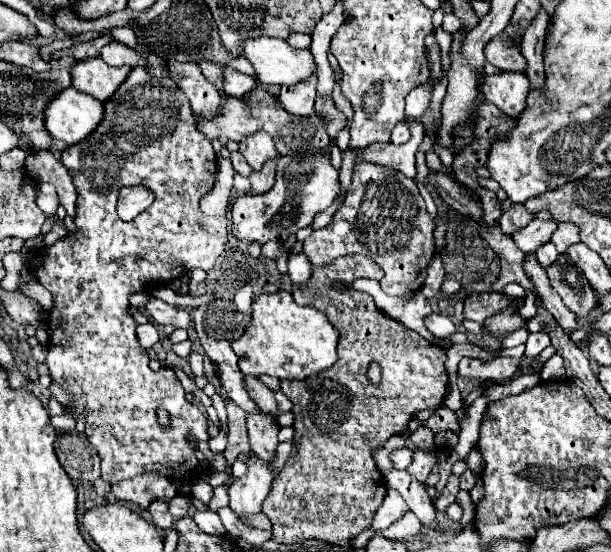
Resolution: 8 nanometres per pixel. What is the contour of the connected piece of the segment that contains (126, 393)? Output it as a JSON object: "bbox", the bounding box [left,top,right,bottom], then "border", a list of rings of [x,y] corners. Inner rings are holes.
{"bbox":[32,66,228,484],"border":[[[134,66],[128,78],[104,102],[104,118],[94,132],[78,144],[66,146],[60,162],[66,166],[78,190],[74,218],[78,232],[58,240],[48,254],[32,256],[32,264],[40,284],[54,296],[54,308],[46,318],[50,330],[46,366],[50,368],[50,376],[76,398],[76,408],[64,412],[74,418],[86,412],[84,434],[98,450],[102,460],[102,478],[110,484],[134,478],[142,472],[158,472],[174,482],[194,484],[200,474],[194,454],[196,450],[202,450],[210,460],[210,466],[222,472],[226,468],[224,456],[214,454],[208,448],[208,418],[198,404],[186,400],[186,392],[174,370],[164,366],[158,372],[150,370],[148,352],[138,344],[136,322],[128,314],[130,294],[142,292],[144,286],[154,286],[158,282],[170,284],[194,268],[208,272],[228,242],[228,220],[206,216],[198,206],[200,198],[214,186],[218,164],[210,140],[196,128],[196,118],[186,94],[174,80],[154,78],[144,66]],[[120,178],[142,178],[142,184],[156,196],[154,204],[130,222],[120,220],[116,214],[118,192],[122,188]],[[160,406],[170,412],[172,420],[168,428],[160,428],[156,420],[156,408]],[[188,436],[194,438],[194,444],[188,440]]]}

